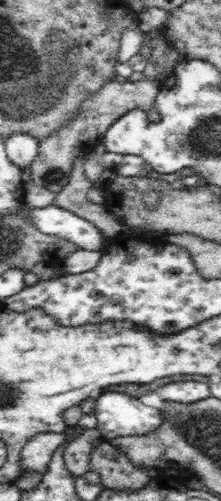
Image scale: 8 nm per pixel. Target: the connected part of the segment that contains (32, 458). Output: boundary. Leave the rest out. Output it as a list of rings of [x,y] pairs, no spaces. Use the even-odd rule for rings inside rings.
[[[67,427],[61,433],[42,433],[31,438],[20,452],[20,472],[40,472],[43,474],[51,462],[53,452],[65,444],[65,440],[73,440],[84,430],[79,427]]]

